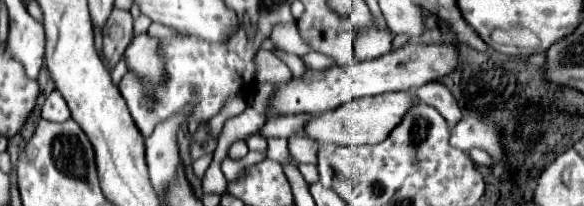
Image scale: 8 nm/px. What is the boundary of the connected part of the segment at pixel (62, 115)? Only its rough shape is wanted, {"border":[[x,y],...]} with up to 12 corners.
{"border":[[51,91],[41,117],[47,121],[67,121],[69,107],[59,91]]}

